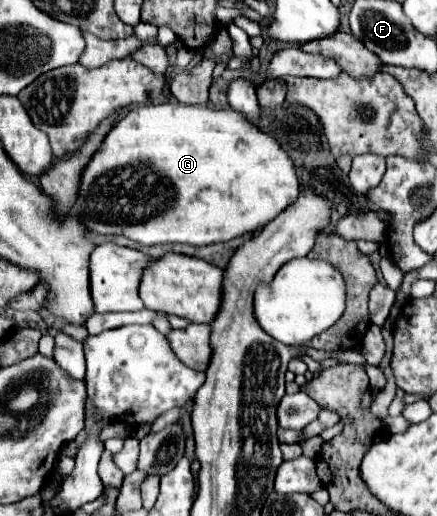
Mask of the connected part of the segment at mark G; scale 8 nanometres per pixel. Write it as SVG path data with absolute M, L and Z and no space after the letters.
M161 103L161 105L141 105L137 109L131 109L123 119L119 119L113 129L103 139L101 147L95 151L91 161L87 163L87 169L83 169L83 181L79 183L79 193L75 201L75 213L83 227L87 227L93 233L103 235L125 235L127 239L133 239L141 245L159 245L159 243L189 243L189 245L213 245L221 241L231 241L243 233L257 231L265 223L277 217L279 211L287 209L291 201L299 197L299 181L295 175L293 161L287 157L287 153L279 147L279 143L265 135L263 131L247 125L243 117L229 109L213 109L207 105L183 105L183 103Z

